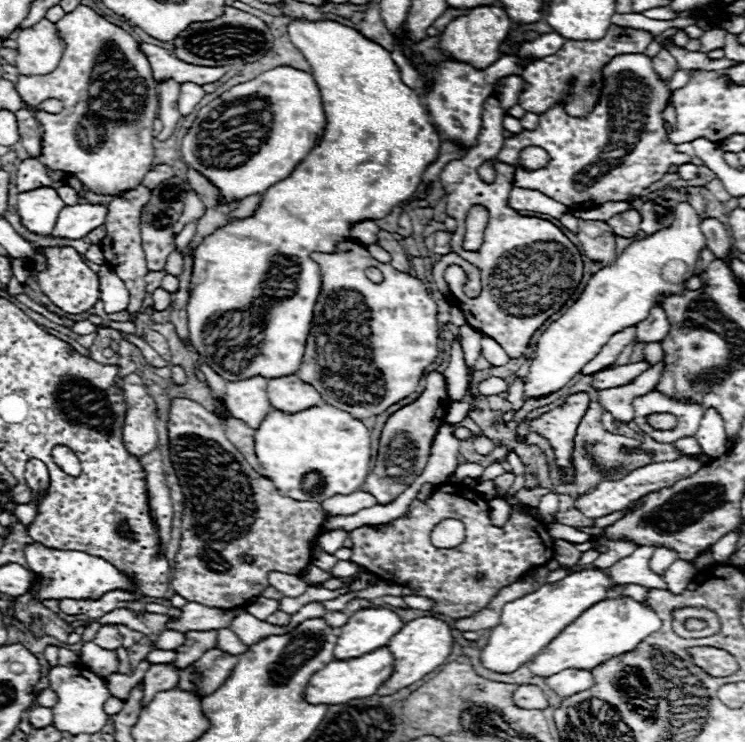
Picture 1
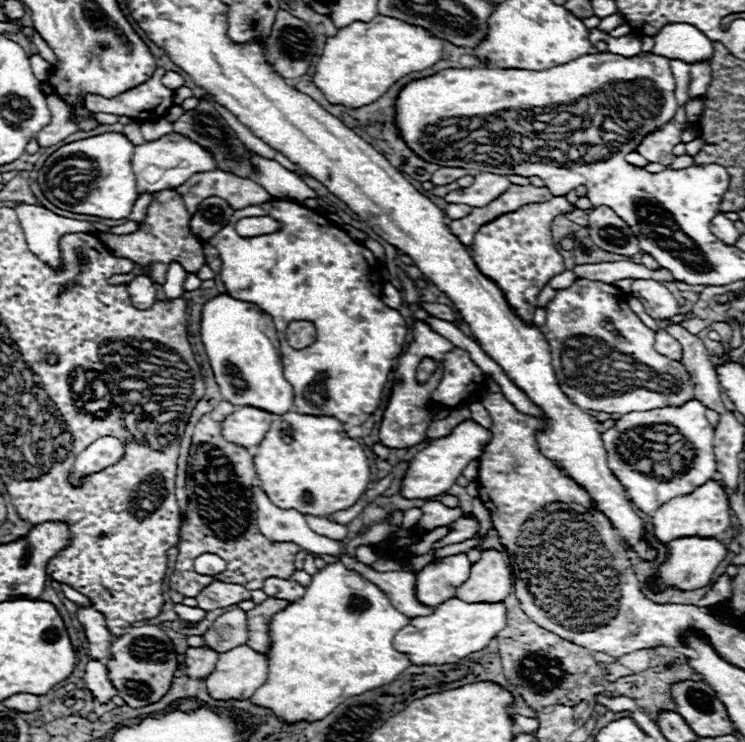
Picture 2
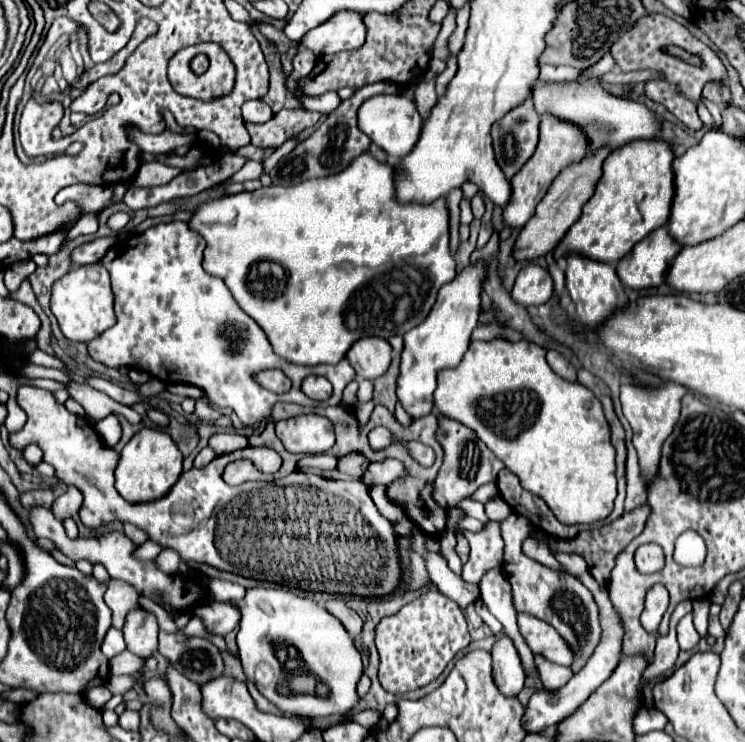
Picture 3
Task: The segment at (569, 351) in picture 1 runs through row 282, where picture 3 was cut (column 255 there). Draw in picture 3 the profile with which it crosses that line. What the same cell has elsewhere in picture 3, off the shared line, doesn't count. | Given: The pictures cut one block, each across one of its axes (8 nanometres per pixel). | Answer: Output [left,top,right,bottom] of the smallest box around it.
[238,588,362,718]

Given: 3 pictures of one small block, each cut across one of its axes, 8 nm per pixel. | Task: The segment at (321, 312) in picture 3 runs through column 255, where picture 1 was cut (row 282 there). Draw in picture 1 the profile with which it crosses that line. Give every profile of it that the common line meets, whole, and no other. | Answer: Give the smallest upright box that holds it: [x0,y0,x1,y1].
[188,18,442,380]

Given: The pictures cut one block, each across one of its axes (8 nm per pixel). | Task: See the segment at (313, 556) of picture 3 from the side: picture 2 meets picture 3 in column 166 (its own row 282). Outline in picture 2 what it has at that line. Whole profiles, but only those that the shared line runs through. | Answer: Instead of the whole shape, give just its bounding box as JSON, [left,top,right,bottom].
[470,196,576,324]

